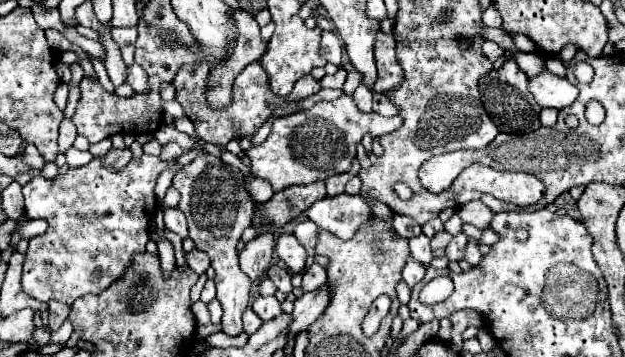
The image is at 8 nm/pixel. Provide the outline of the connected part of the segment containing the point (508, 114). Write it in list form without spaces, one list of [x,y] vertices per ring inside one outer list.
[[[507,59],[499,71],[491,71],[483,81],[479,83],[481,101],[485,111],[489,113],[491,121],[499,127],[503,133],[531,133],[539,129],[539,111],[541,107],[535,103],[535,99],[529,93],[529,79],[519,69],[519,65],[513,59]]]

